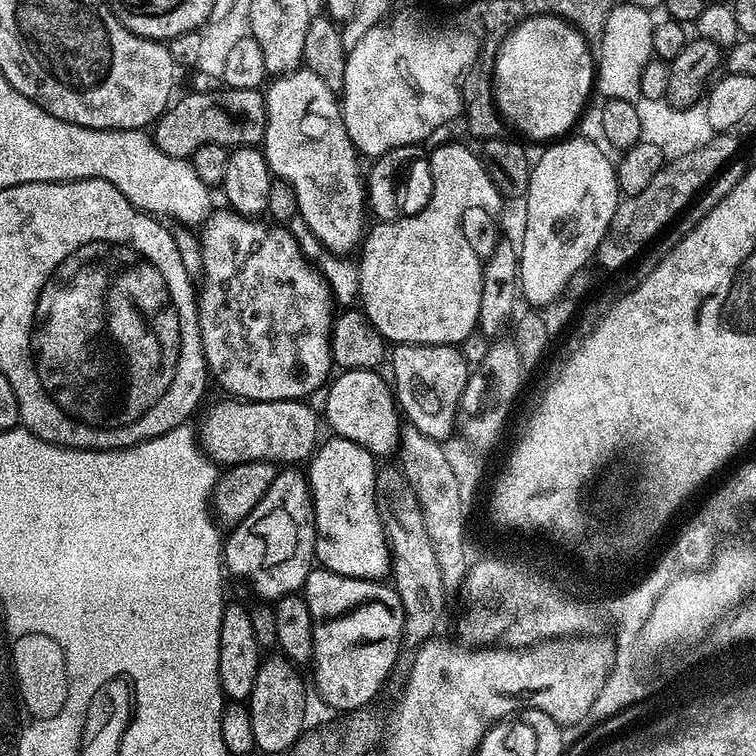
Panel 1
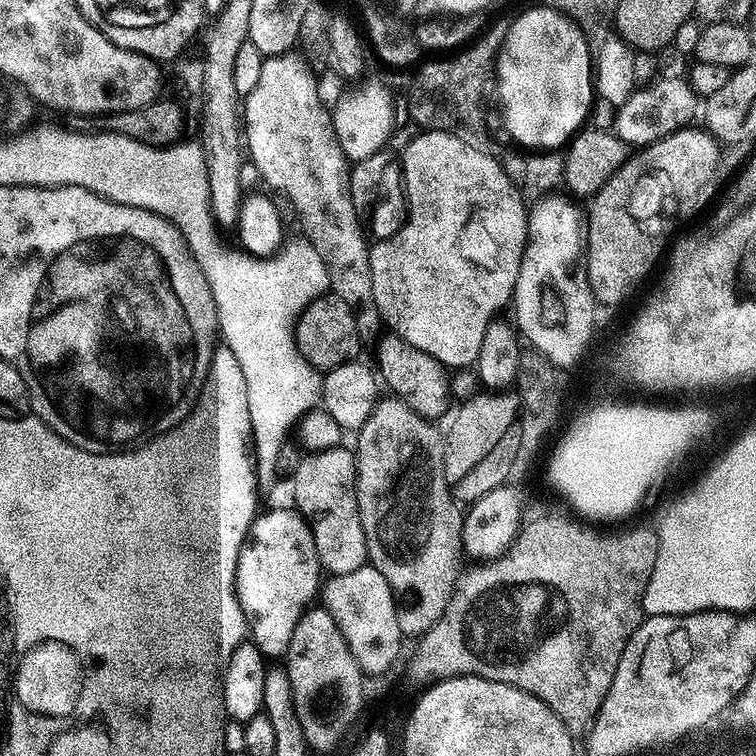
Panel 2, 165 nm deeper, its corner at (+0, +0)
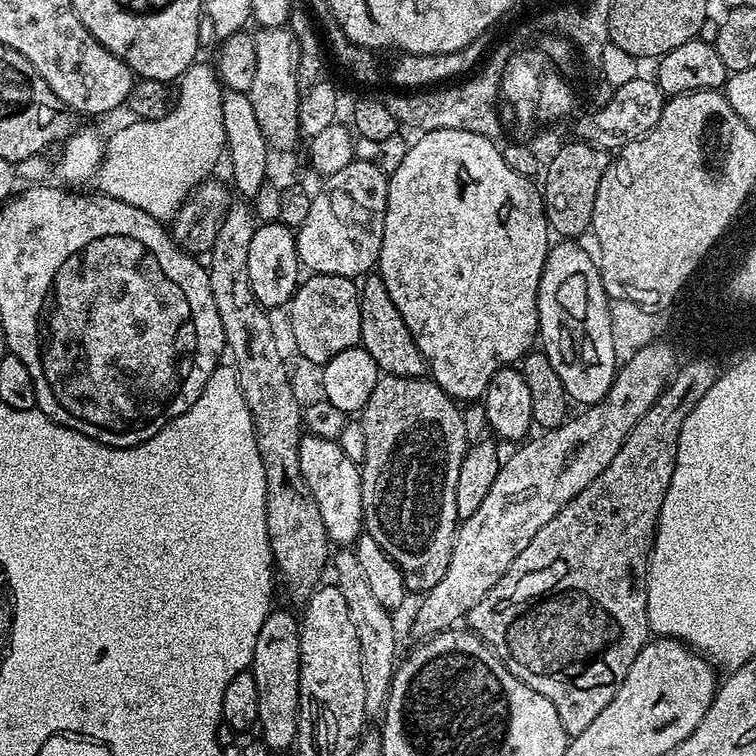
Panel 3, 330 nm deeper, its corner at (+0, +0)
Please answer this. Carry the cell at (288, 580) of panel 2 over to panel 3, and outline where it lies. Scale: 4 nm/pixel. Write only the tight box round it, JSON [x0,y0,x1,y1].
[250,612,300,750]

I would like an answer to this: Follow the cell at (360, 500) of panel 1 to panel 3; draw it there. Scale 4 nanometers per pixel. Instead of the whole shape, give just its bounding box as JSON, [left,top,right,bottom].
[300,434,364,546]

